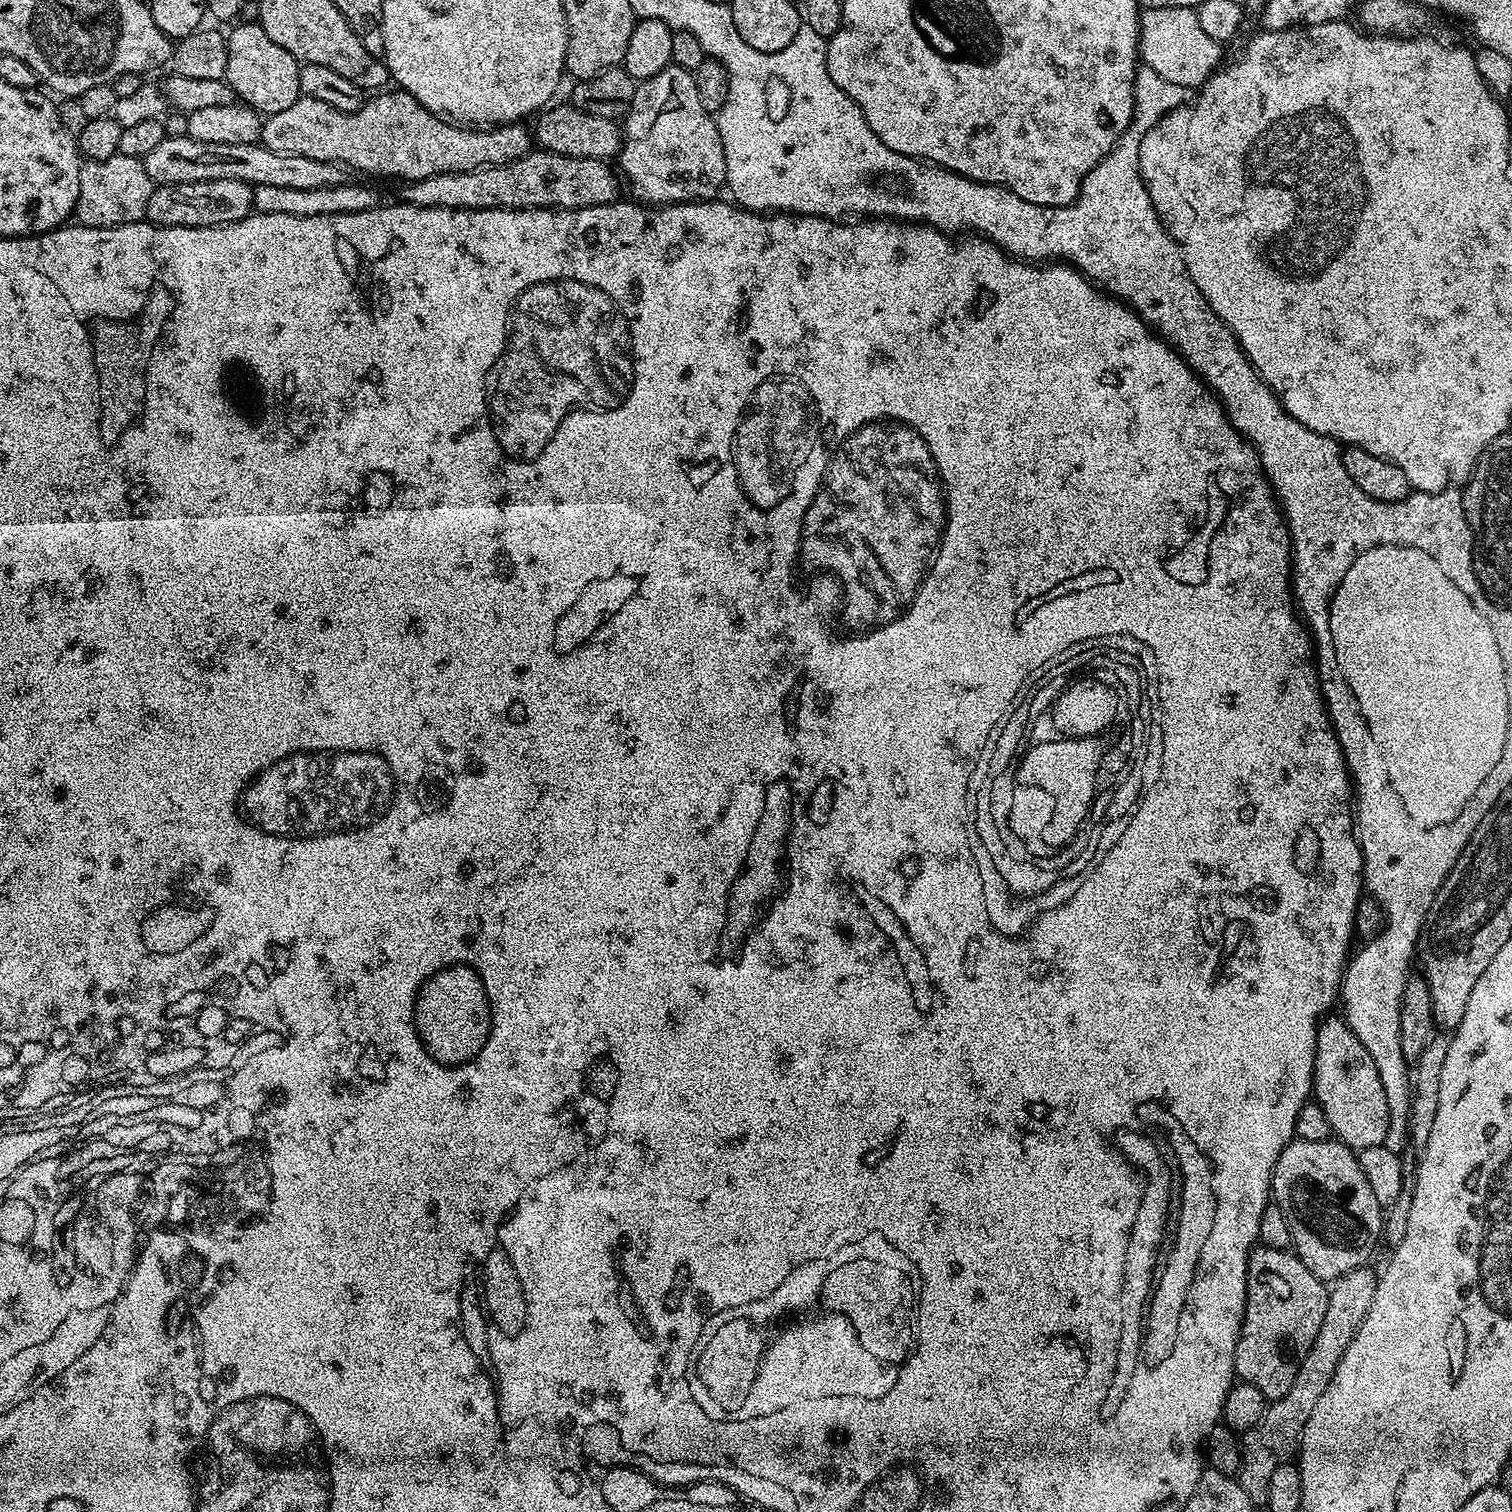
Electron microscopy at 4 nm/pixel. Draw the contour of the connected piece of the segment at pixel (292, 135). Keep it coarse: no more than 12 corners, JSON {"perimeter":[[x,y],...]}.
{"perimeter":[[384,90],[357,112],[301,96],[259,143],[399,182],[509,164],[523,123],[487,130]]}

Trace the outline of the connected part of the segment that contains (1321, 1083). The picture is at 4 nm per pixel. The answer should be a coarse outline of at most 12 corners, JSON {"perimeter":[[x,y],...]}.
{"perimeter":[[1336,1014],[1316,1029],[1314,1103],[1332,1136],[1384,1143],[1386,1090]]}

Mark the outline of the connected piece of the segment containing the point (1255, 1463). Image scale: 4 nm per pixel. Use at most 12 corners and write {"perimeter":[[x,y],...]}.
{"perimeter":[[1365,1266],[1331,1281],[1294,1386],[1239,1437],[1242,1490],[1267,1505],[1374,1302]]}

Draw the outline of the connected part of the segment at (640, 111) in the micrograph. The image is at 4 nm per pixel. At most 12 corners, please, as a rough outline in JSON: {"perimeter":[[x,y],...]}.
{"perimeter":[[691,71],[637,83],[619,171],[645,206],[715,200],[722,138]]}

